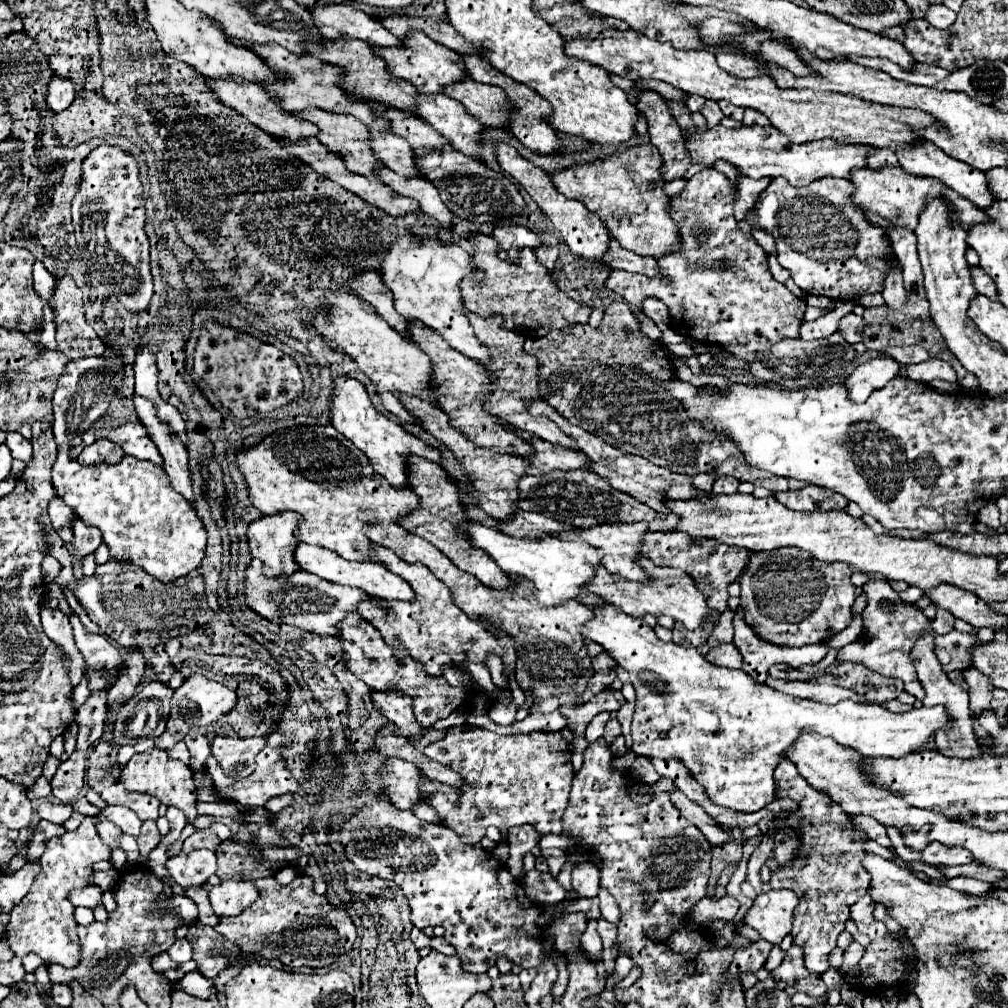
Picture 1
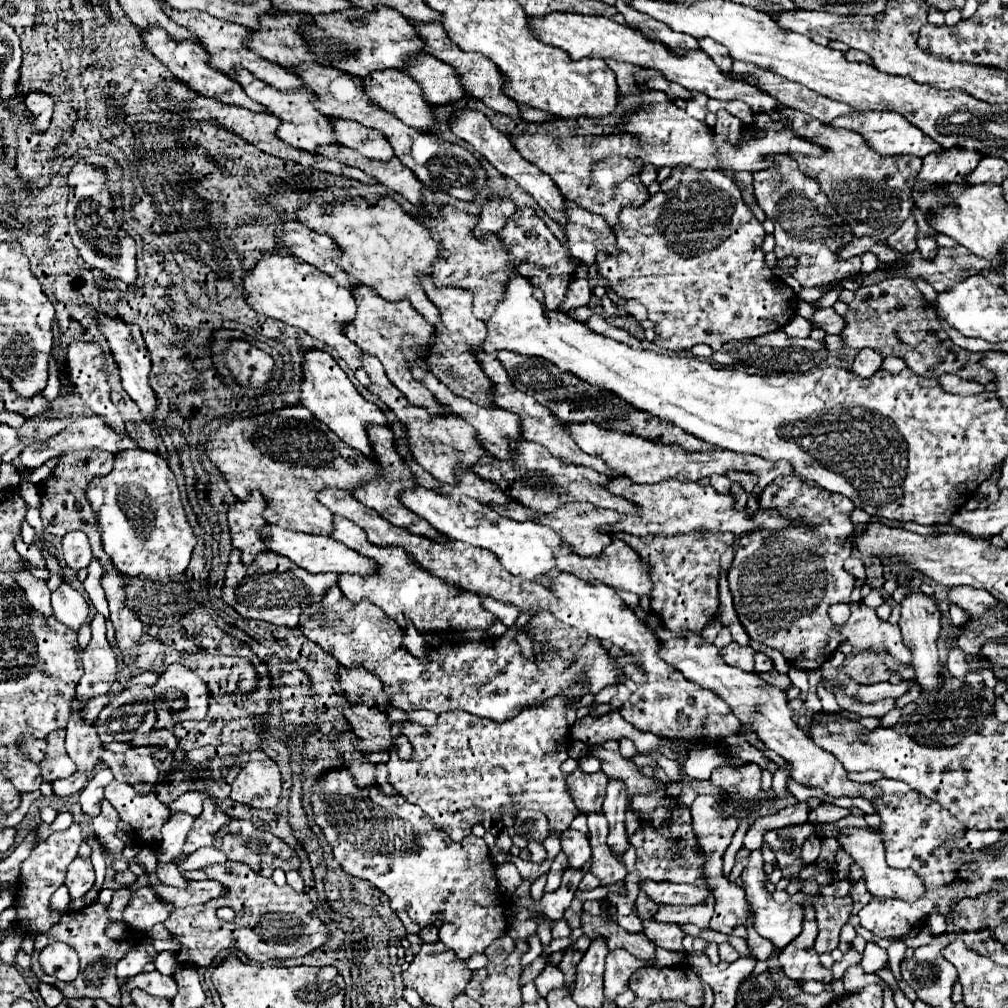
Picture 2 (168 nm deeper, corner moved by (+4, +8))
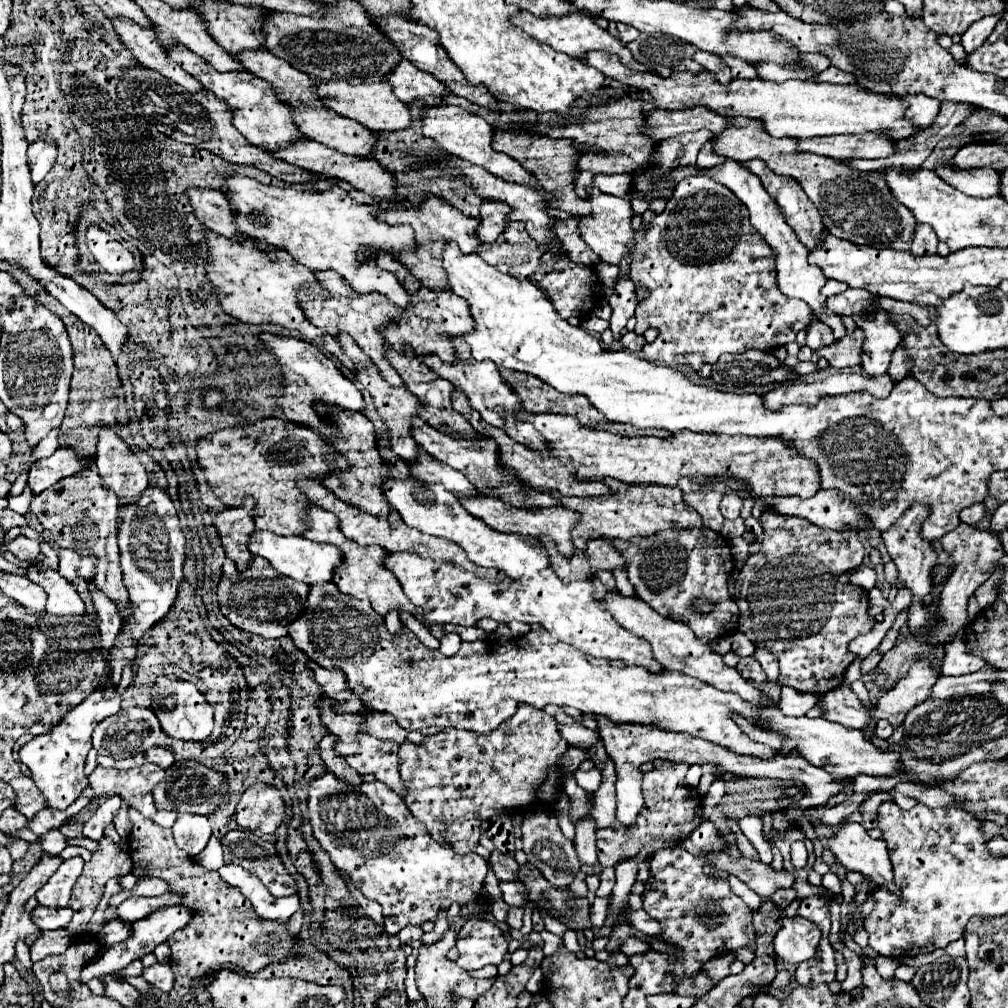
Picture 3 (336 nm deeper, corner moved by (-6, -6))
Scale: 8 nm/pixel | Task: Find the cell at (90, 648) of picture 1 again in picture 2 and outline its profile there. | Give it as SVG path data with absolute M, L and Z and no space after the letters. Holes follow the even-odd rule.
M63 583L57 591L51 593L51 605L55 617L69 629L79 631L83 623L87 623L87 615L89 615L87 601L79 591L71 589L67 583Z

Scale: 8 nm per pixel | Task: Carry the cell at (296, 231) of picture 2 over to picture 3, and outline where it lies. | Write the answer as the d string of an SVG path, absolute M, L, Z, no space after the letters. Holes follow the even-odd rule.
M189 187L185 191L189 197L191 213L205 225L211 227L211 231L219 235L239 235L235 231L235 221L231 219L231 209L227 207L227 199L221 191L217 189L201 189L201 187Z

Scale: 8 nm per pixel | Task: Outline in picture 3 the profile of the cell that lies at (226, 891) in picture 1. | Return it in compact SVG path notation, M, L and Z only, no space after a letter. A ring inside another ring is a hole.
M181 905L163 907L163 909L153 911L151 915L143 917L143 919L139 919L139 921L135 921L135 923L131 925L131 937L129 937L129 939L125 939L123 943L115 943L115 945L111 945L111 947L101 949L99 957L93 959L93 967L87 967L85 971L81 971L81 975L85 975L85 977L87 977L87 983L89 983L95 975L115 973L115 971L119 971L119 969L125 969L131 961L141 959L141 957L145 957L147 953L153 953L159 943L167 941L177 929L183 929L189 919L191 919L191 911L187 911L187 909L181 907Z

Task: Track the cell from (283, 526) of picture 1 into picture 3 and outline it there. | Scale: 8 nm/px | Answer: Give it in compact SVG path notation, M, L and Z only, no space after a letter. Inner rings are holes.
M245 497L245 505L241 507L229 507L215 515L213 525L217 529L217 537L225 549L225 555L237 565L239 571L245 571L251 561L251 553L247 551L247 539L251 537L251 531L255 531L255 523L251 519L253 515L253 499Z

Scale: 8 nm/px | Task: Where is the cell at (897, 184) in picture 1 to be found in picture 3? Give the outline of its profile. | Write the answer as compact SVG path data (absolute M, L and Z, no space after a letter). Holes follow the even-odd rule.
M731 117L727 119L727 125L721 133L713 133L711 135L711 143L713 143L713 151L717 155L723 155L727 159L733 161L749 161L749 159L763 159L767 163L767 167L777 173L777 175L787 175L793 177L803 191L807 193L807 197L815 203L815 207L819 209L819 215L823 219L823 225L839 239L847 239L855 245L869 245L869 247L889 247L895 251L907 251L911 247L911 235L915 229L915 217L911 215L911 211L907 211L907 207L903 207L893 195L891 191L887 191L887 183L883 181L883 173L875 173L875 171L853 171L847 165L843 165L841 161L835 161L831 157L821 157L821 155L813 155L813 153L799 153L795 151L795 143L799 139L791 139L791 137L771 137L763 131L763 125L759 123L759 119L749 119L749 117Z

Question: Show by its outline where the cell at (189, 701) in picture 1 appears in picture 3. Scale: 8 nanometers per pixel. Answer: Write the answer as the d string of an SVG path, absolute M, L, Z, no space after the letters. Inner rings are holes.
M171 681L165 685L157 685L153 693L151 709L155 711L157 719L161 721L163 733L173 739L185 739L185 741L205 741L213 729L213 709L205 701L203 693L189 681Z

